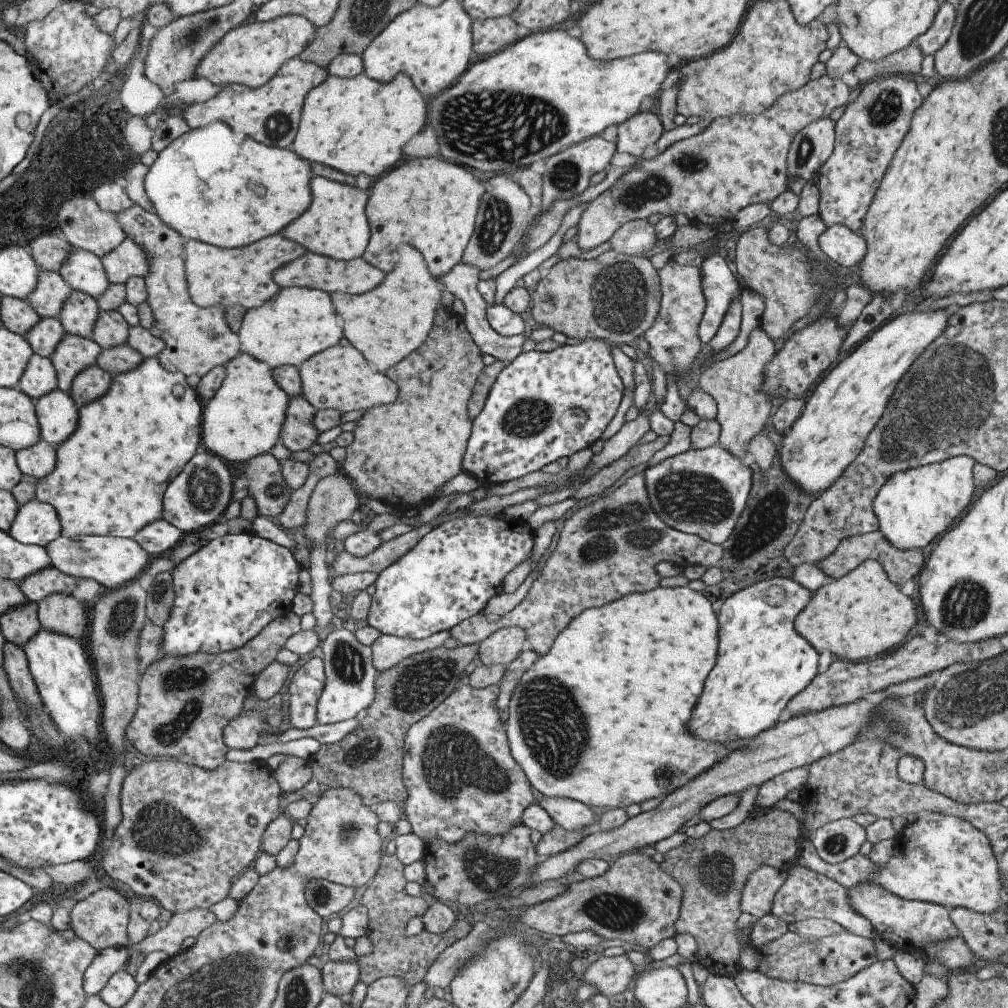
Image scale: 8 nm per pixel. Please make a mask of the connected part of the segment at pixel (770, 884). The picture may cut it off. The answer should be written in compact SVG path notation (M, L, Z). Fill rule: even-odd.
M769 865L758 866L749 873L740 892L740 912L747 912L756 919L769 914L774 892L784 876L785 870Z

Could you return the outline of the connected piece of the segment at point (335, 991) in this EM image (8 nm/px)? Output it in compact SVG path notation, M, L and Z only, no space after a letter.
M357 958L348 961L327 961L321 968L323 992L344 999L358 982L360 966Z

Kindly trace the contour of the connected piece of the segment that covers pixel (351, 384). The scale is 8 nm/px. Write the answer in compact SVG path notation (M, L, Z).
M335 343L333 346L301 362L297 370L300 378L300 395L309 402L314 409L337 410L337 412L341 414L348 410L364 410L379 405L388 405L391 404L391 402L395 400L395 396L397 396L395 383L390 378L387 378L387 375L371 370L371 368L367 366L367 362L363 360L363 356L361 356L355 348L351 348L351 346L340 346Z

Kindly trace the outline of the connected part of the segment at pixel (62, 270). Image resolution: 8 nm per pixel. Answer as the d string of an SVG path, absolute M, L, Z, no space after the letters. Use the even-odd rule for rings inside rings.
M71 247L56 273L73 290L99 296L109 284L98 256L83 249Z

